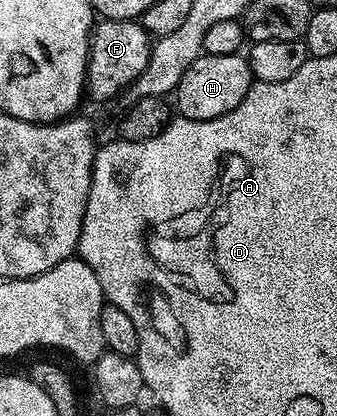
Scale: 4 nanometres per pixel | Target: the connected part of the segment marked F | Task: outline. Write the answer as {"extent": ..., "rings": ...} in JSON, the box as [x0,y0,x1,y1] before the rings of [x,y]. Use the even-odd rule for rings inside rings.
{"extent":[86,19,152,103],"rings":[[[103,19],[96,22],[91,33],[91,52],[87,58],[86,94],[99,103],[107,103],[114,95],[122,96],[149,65],[152,36],[134,19]]]}

